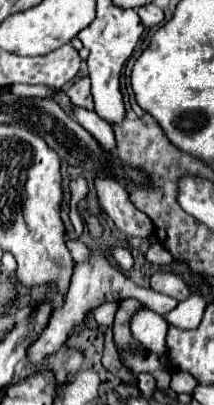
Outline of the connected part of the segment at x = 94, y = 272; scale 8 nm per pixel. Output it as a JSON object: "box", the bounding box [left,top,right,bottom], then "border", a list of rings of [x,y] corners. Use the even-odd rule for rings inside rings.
{"box":[27,249,177,363],"border":[[[95,249],[91,251],[89,259],[83,263],[75,263],[73,269],[73,277],[71,277],[71,287],[65,295],[65,301],[61,307],[55,307],[47,329],[41,333],[41,337],[29,347],[27,351],[27,359],[31,363],[41,361],[47,355],[53,355],[61,349],[61,345],[65,343],[67,335],[73,331],[73,325],[81,325],[83,317],[97,305],[101,305],[103,301],[113,301],[113,299],[123,299],[123,297],[135,297],[137,301],[145,301],[145,307],[149,307],[155,313],[167,313],[171,309],[175,309],[177,301],[173,297],[167,297],[163,293],[157,293],[153,289],[145,289],[145,287],[137,287],[131,279],[127,279],[117,267],[111,265],[111,261],[107,259],[107,251],[105,249]]]}

